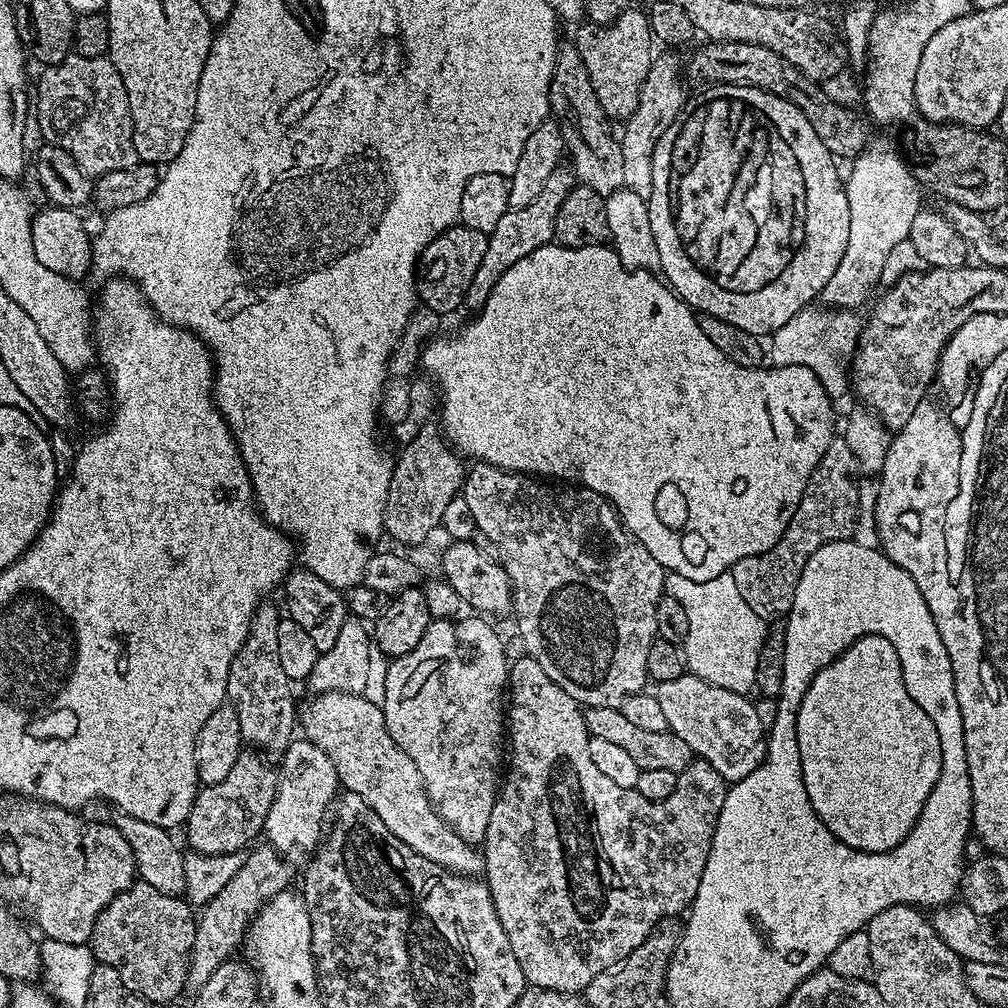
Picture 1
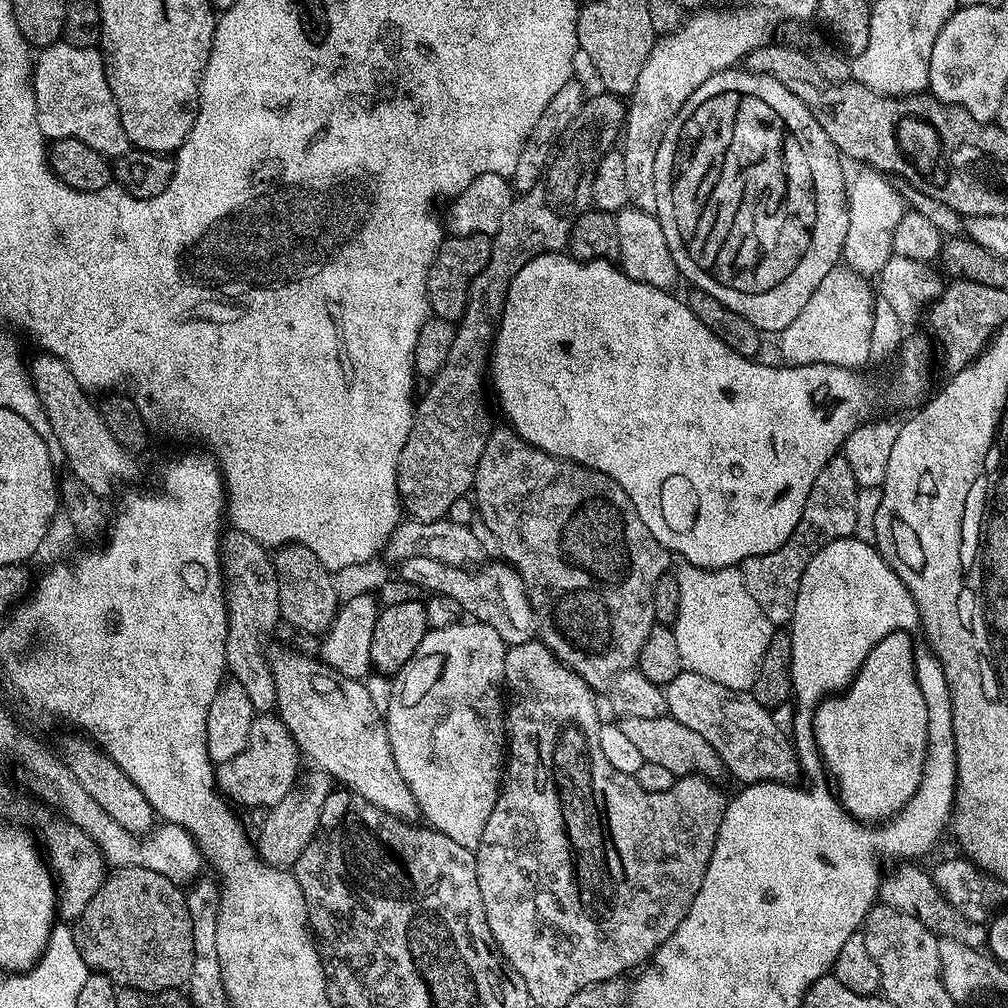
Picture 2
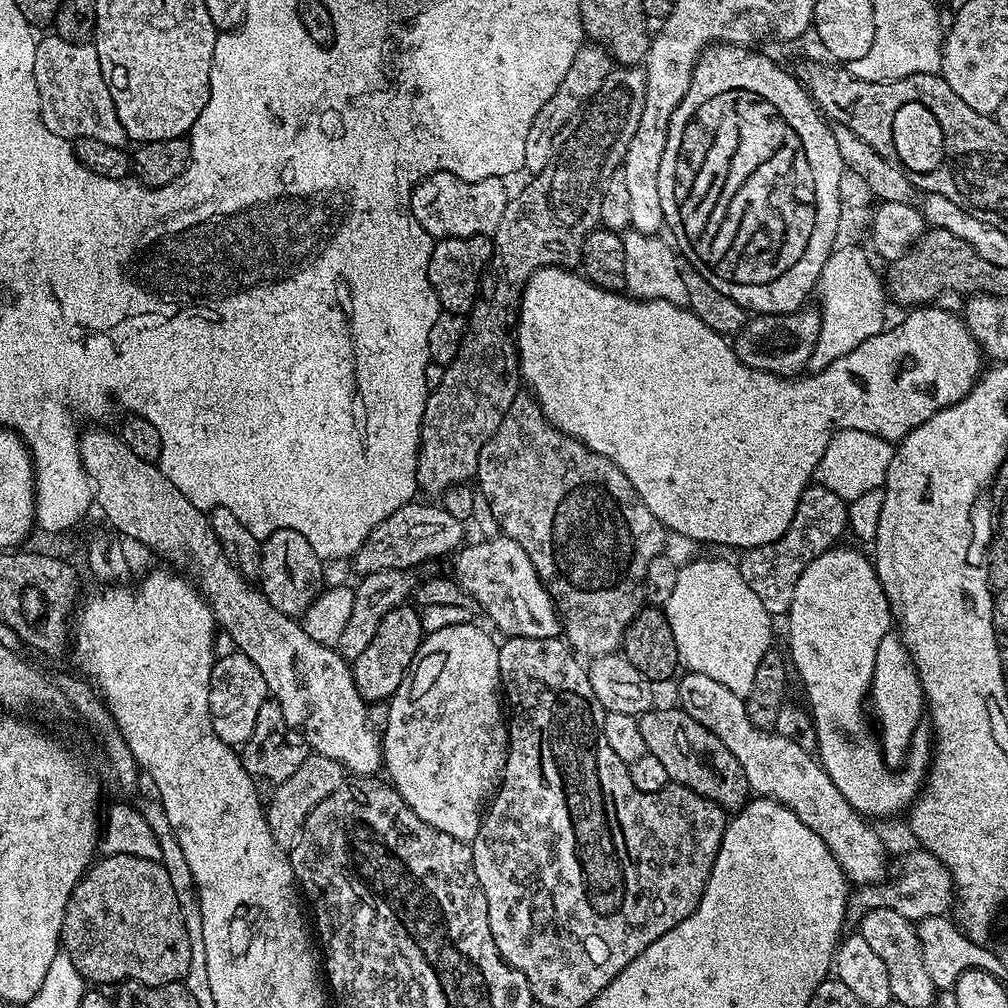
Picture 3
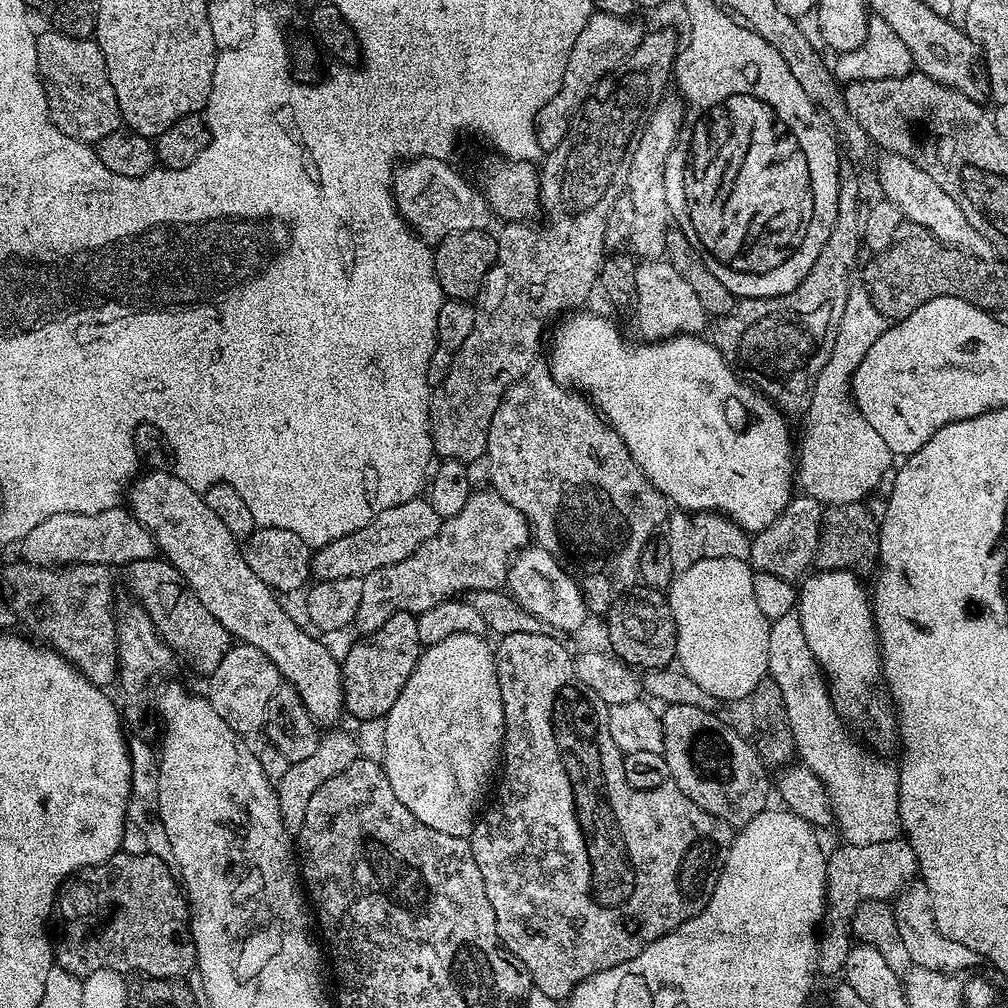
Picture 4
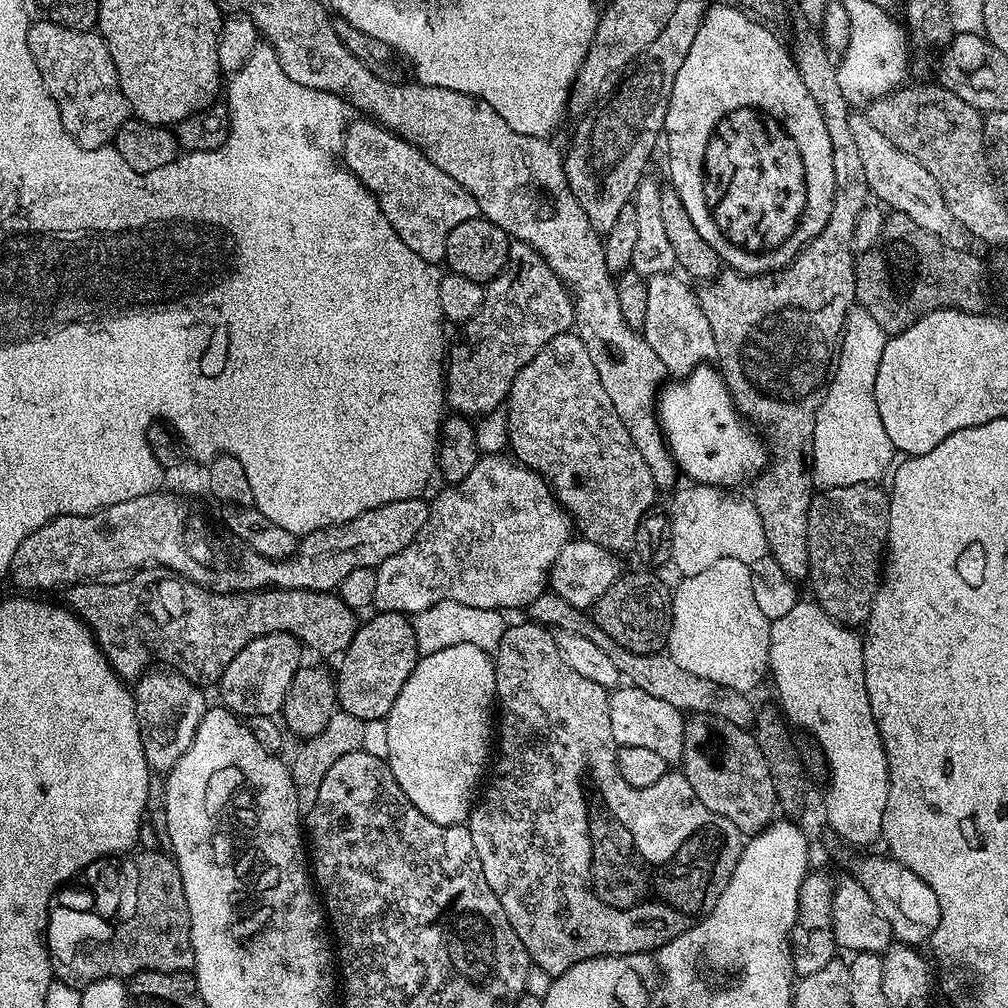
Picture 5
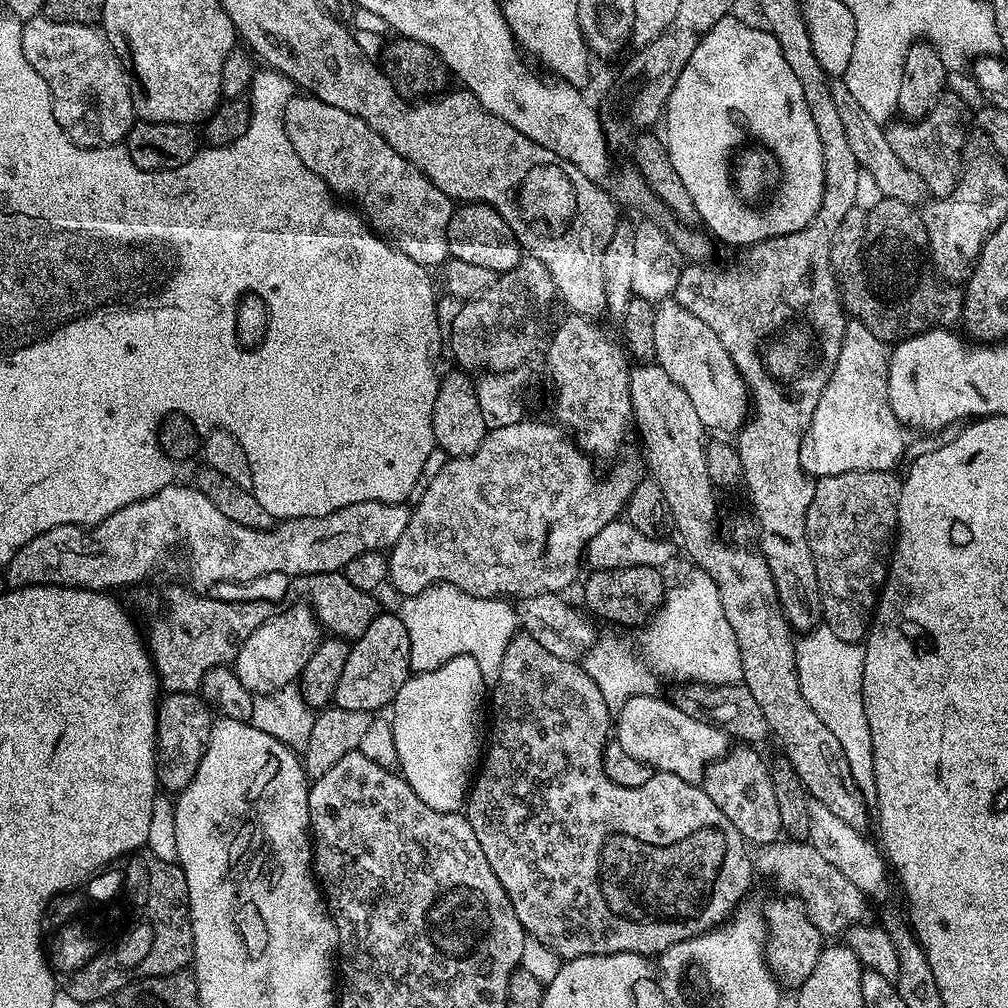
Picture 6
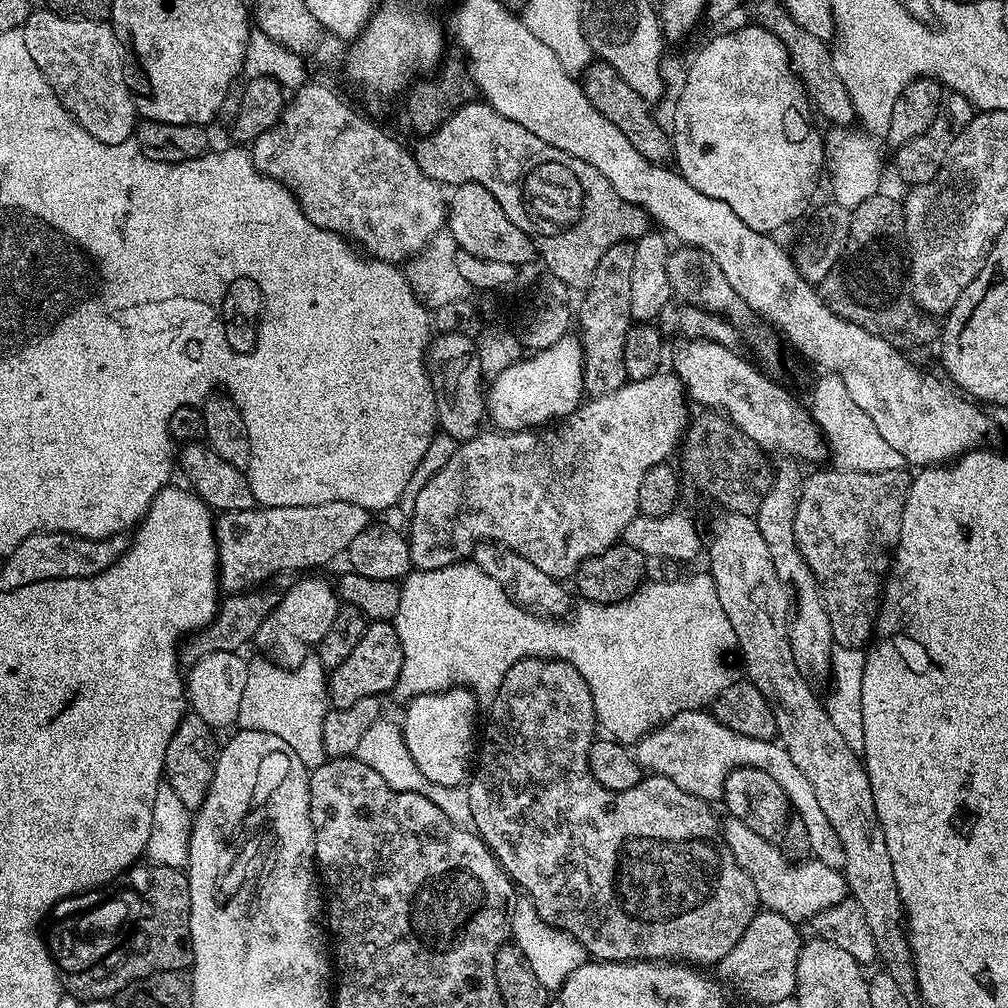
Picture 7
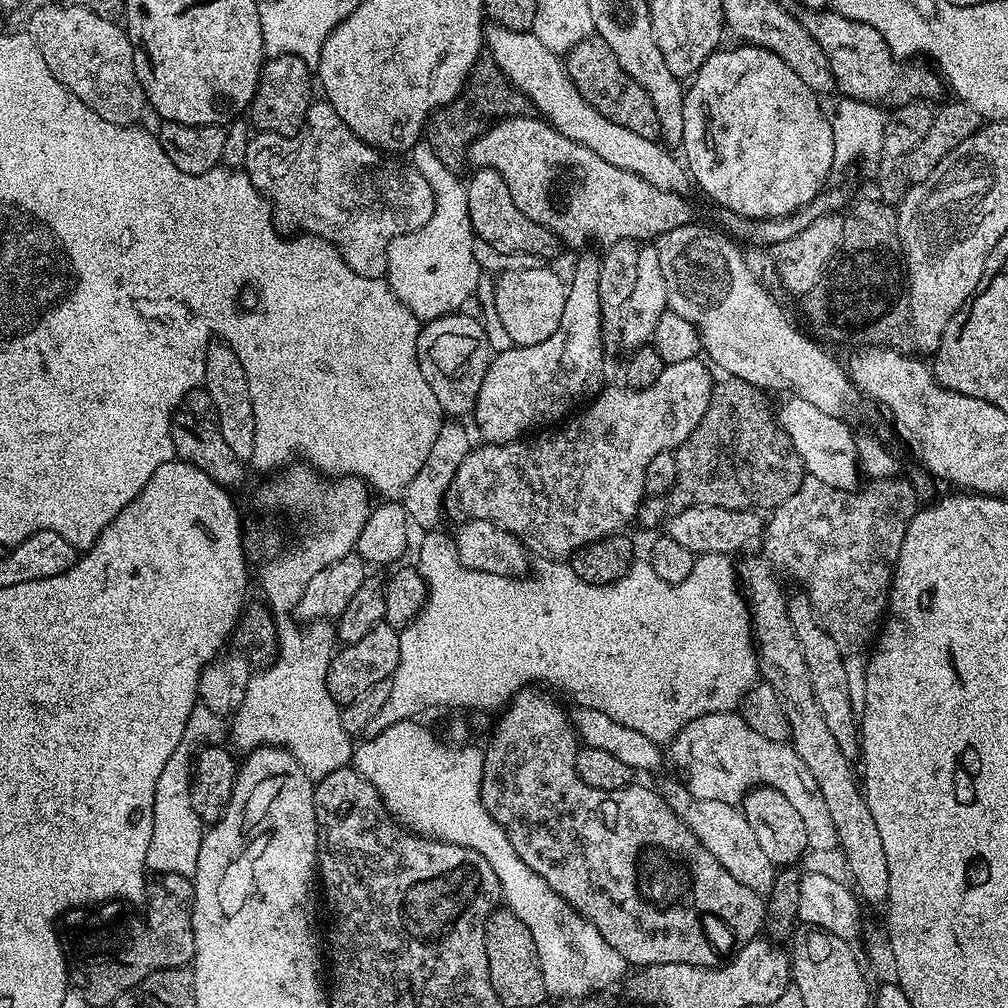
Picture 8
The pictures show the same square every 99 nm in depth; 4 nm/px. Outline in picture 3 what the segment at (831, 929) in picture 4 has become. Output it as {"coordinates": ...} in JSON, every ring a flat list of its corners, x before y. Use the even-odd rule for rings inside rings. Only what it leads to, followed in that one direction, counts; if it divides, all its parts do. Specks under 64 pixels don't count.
{"coordinates":[[919,850,905,855,899,862,901,862,900,873,893,880,885,879,875,884,859,885,849,895,848,909,844,915,849,925,859,925,860,919,875,908,889,908,902,914,902,918,919,922,930,916,943,916,949,911,948,907,953,907,952,876,946,870,946,866,942,866,942,862,934,858,934,854]]}

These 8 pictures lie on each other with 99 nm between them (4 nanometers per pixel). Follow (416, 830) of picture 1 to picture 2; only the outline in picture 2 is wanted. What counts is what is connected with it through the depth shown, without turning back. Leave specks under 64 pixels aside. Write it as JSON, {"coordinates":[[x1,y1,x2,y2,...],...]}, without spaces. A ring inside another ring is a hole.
{"coordinates":[[280,652,271,657,272,673,276,686,276,706,280,721,290,730,297,748,305,757,313,760,319,771,331,776,337,785,343,786,349,793,355,794,367,804,378,806,382,811,411,821,418,809,410,786,402,782,398,774,398,765,394,763,394,754,388,741,388,725,385,717,376,709,376,700,367,688,364,680,351,680,338,674,321,662,315,655,302,656,292,652]]}

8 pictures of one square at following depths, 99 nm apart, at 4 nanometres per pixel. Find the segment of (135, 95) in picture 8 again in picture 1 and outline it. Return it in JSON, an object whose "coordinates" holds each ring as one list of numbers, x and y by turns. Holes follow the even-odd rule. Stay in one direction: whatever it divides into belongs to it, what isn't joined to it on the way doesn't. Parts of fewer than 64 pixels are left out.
{"coordinates":[[68,55,65,60,45,67,40,76,40,85,34,88,34,124,40,127,43,139,58,146,74,158,74,162,90,177,110,174,110,170,126,170,137,164,130,102,126,98,126,86,107,55,78,56]]}

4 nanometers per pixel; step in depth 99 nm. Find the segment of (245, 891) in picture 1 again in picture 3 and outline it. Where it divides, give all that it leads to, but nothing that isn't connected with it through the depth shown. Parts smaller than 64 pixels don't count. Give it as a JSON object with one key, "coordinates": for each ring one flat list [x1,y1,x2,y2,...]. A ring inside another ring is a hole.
{"coordinates":[[310,754,302,762,302,766,298,766,298,770,290,774,290,778,275,785,276,793,273,794,272,801,267,801,266,811,268,825,274,834,277,846,285,850,296,848,298,842,302,842,302,830,306,826,306,818,310,818,310,810,314,810,318,802,334,794,334,790,341,788,345,782,346,769,338,762,334,762,334,758]]}

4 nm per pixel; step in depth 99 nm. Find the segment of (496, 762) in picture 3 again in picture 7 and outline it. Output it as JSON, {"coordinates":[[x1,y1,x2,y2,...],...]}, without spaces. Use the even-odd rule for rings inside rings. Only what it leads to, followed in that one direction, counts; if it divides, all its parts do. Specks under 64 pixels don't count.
{"coordinates":[[447,688,445,692,431,692,416,696,407,701,402,720,402,744,408,748,410,758,418,766,425,781,442,788,454,788,465,783,474,760,474,749,478,744,478,724,476,728,476,708,478,701,475,694,468,688]]}

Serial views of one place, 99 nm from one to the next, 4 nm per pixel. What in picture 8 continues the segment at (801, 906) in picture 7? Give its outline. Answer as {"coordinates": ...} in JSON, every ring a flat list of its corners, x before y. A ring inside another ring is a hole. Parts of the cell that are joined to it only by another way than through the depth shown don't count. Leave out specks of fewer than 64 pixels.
{"coordinates":[[679,779,666,781,664,785,659,785,658,791,668,803,668,808,674,810,677,818,691,830,694,838,698,838,698,842,706,846,706,850,710,850,710,854,731,876,738,878,742,886,750,886,750,890,761,894,771,893,777,869,758,847,754,830,750,830,750,822,746,822,743,811,737,805,694,798]]}

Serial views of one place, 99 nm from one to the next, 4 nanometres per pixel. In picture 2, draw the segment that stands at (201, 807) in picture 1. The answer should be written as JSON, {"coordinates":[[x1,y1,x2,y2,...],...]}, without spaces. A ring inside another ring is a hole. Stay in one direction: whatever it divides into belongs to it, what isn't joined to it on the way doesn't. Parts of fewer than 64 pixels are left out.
{"coordinates":[[260,714,252,721,250,738,244,752,228,764,216,768,216,786,233,805,241,809,267,810,282,802,282,798,286,798,297,787,298,777,301,775,300,760,302,761,302,753,290,730,280,721,279,715]]}

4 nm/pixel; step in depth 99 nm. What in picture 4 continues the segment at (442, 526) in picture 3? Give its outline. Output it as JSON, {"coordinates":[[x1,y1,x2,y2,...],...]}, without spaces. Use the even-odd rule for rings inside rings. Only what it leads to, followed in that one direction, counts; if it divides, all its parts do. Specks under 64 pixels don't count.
{"coordinates":[[424,498,411,500,390,510,382,510,382,514,378,514,378,518,362,526,362,530,354,530,354,534,346,534,346,538,332,540,326,546,315,549,312,553,311,579,317,582,355,576,365,577,382,566,394,566,394,562,410,558,410,554,414,554,414,550,418,550,418,546,422,546,426,538,434,538,441,523,441,516]]}

